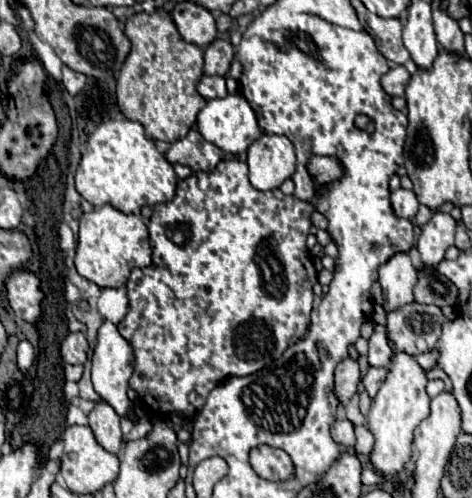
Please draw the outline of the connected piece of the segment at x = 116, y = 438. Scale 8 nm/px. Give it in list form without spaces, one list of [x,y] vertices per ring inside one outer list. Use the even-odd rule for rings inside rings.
[[[98,402],[88,418],[90,418],[90,428],[92,428],[96,440],[108,452],[118,454],[122,448],[122,430],[120,430],[122,418],[116,414],[116,410],[106,402]]]

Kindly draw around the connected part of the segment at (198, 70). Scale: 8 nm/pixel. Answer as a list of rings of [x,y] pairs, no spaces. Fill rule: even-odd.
[[[156,10],[154,14],[138,12],[126,20],[124,32],[132,42],[132,50],[118,74],[116,96],[122,114],[144,126],[150,140],[176,142],[188,134],[196,122],[196,114],[206,100],[196,92],[202,78],[204,50],[180,38],[170,14]]]

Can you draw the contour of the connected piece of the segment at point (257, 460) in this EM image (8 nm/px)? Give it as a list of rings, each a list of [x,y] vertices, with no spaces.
[[[260,444],[250,450],[250,466],[260,478],[272,482],[284,482],[294,476],[294,464],[290,456],[284,450],[268,444]]]

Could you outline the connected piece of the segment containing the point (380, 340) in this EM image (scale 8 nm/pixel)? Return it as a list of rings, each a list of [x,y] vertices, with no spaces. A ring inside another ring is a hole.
[[[376,326],[372,338],[370,338],[370,350],[368,350],[368,362],[376,368],[388,368],[390,366],[392,348],[386,342],[386,332],[382,326]]]

